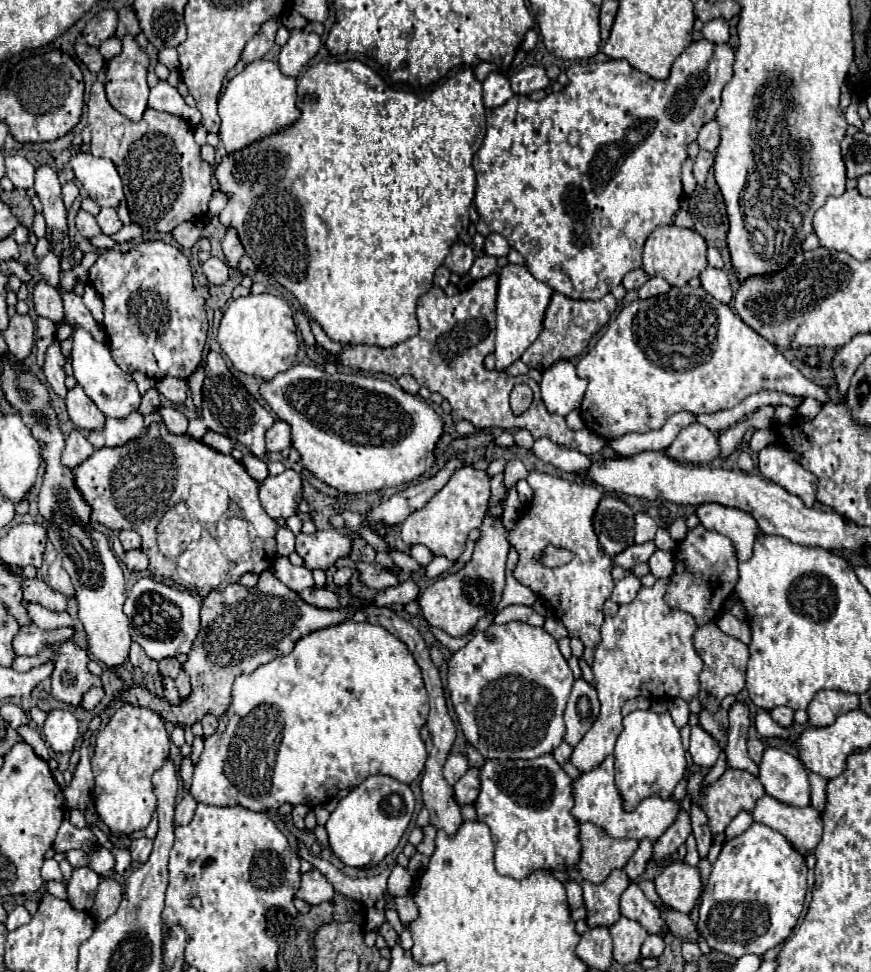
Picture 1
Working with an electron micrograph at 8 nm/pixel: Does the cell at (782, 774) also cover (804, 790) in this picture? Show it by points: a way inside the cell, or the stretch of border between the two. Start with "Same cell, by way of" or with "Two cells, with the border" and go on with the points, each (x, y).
Same cell, by way of (784, 769)

